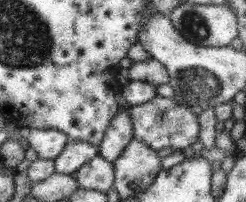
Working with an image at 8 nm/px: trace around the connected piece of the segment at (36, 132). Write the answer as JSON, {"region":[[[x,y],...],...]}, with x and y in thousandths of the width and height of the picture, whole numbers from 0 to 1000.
{"region":[[[85,629],[81,668],[167,787],[224,787],[280,698],[272,663],[232,639]]]}

